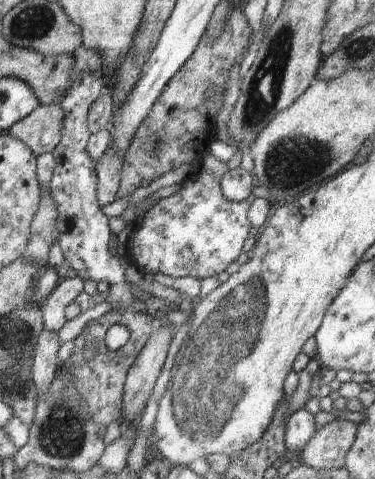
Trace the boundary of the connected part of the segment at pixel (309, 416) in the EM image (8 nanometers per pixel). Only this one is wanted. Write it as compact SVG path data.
M307 408L296 410L289 418L284 434L284 443L287 452L295 454L293 461L297 461L300 452L316 433L315 414Z

